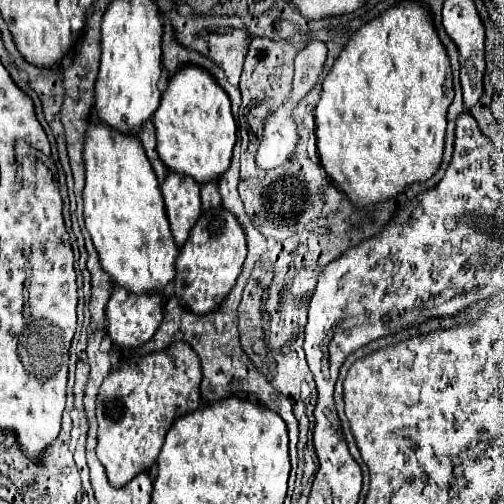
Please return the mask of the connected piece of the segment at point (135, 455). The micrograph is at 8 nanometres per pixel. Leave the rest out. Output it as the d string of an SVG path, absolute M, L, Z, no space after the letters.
M176 341L158 353L134 355L110 371L96 399L96 453L114 487L124 487L136 473L144 473L156 463L172 421L198 409L200 381L200 359L184 341Z

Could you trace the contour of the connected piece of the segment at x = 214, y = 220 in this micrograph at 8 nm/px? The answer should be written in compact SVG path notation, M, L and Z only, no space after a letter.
M222 205L204 211L196 225L192 227L188 241L184 243L176 259L174 277L176 297L182 299L192 313L204 315L214 311L236 283L244 259L246 259L246 239L236 217Z

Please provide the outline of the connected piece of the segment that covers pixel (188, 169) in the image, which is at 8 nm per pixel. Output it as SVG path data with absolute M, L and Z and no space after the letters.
M182 65L162 93L160 107L152 115L158 137L158 155L168 169L192 177L196 183L208 183L220 177L232 157L236 143L236 123L230 109L228 93L202 67Z

